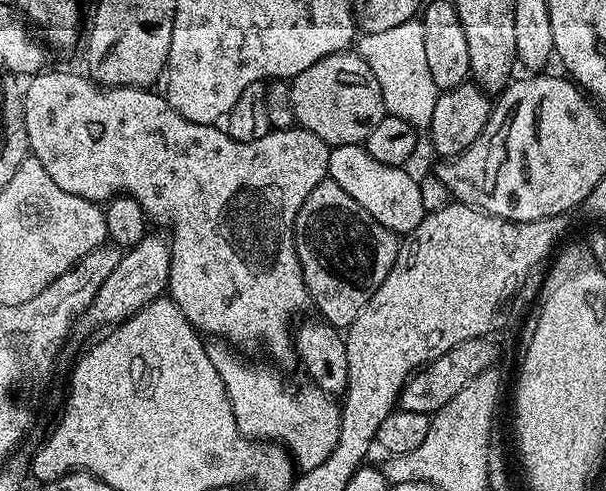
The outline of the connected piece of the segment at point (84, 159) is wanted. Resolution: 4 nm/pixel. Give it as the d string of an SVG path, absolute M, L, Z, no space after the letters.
M51 70L40 72L30 79L31 82L22 91L23 119L27 129L27 144L30 153L41 162L41 167L49 172L54 183L66 192L75 196L84 197L85 200L98 204L106 204L112 198L126 196L137 200L141 208L147 213L148 219L159 226L168 226L171 229L169 241L171 244L171 263L169 264L169 280L167 290L172 302L181 308L185 320L199 331L200 335L208 336L215 340L226 340L231 344L237 342L260 342L273 357L279 362L287 362L296 357L293 341L293 322L291 317L302 312L309 306L309 295L303 274L299 270L299 261L295 251L295 221L297 212L301 212L301 204L305 204L305 196L317 188L327 178L329 156L332 147L327 145L321 136L302 128L290 130L272 130L271 133L261 136L261 140L238 142L227 135L226 129L212 124L193 124L185 120L170 106L162 93L142 86L100 86L90 77L82 78L79 74L70 74L67 70Z

